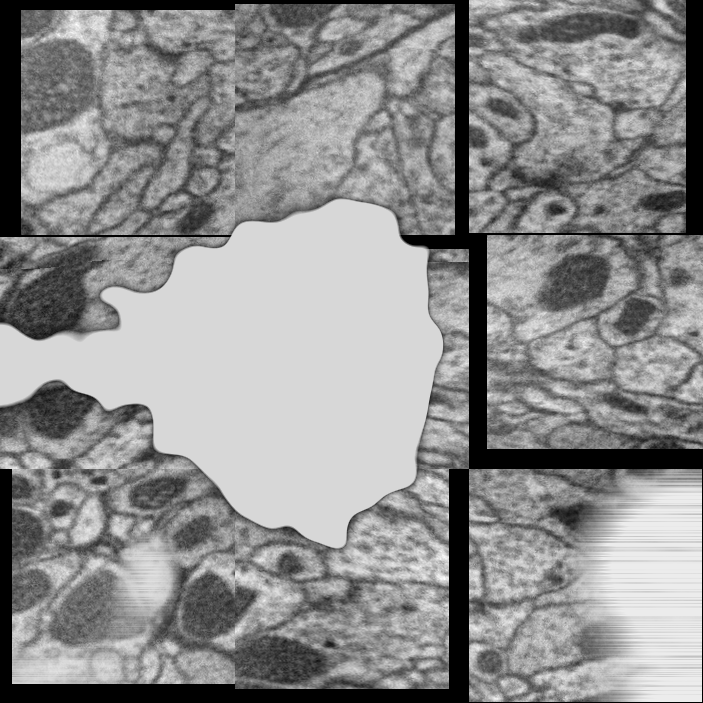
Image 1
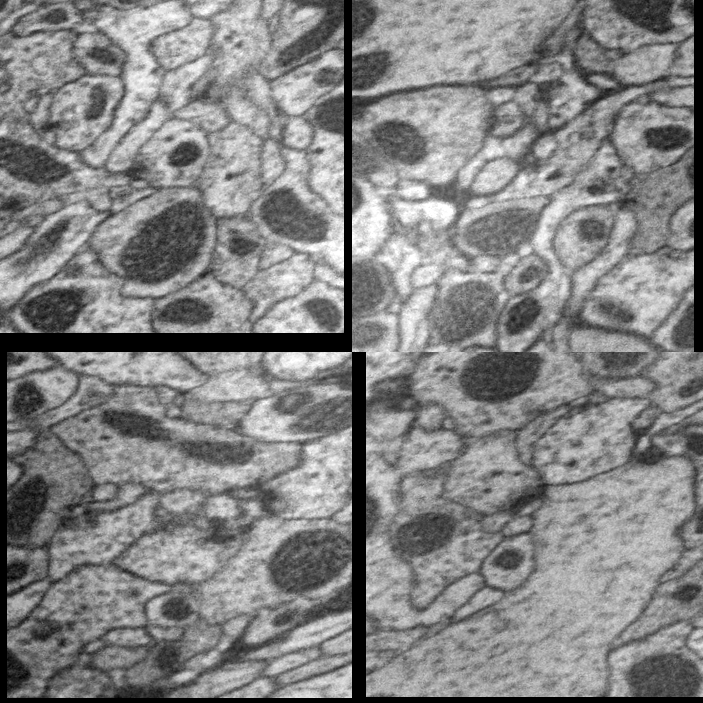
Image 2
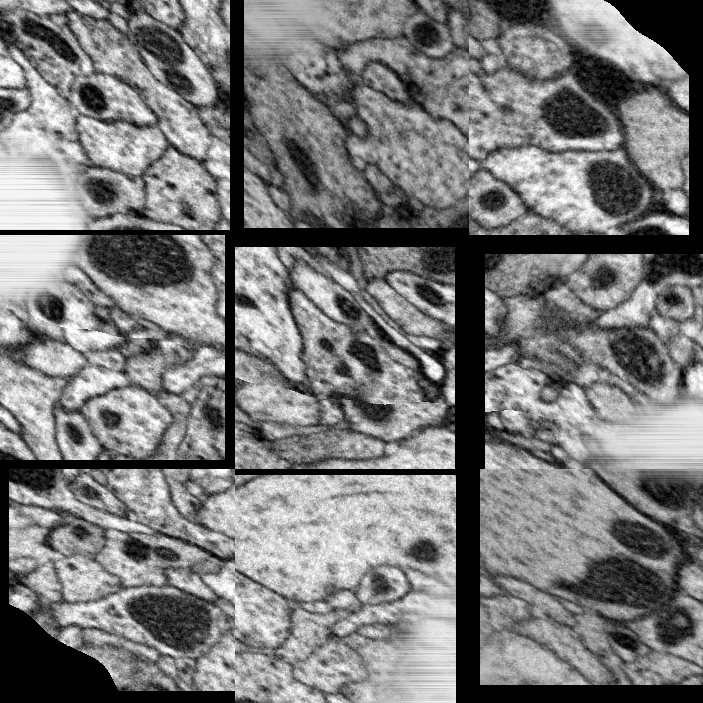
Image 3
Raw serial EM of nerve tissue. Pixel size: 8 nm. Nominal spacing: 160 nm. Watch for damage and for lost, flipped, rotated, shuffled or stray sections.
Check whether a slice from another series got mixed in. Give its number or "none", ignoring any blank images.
none

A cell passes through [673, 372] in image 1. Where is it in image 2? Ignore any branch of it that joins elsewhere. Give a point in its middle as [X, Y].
[290, 277]

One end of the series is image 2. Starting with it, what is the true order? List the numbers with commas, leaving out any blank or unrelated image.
2, 3, 1

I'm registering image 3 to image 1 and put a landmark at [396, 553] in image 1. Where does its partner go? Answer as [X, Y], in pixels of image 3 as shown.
[427, 148]

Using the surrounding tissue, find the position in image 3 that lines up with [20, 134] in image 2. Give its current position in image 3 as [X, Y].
[197, 454]

